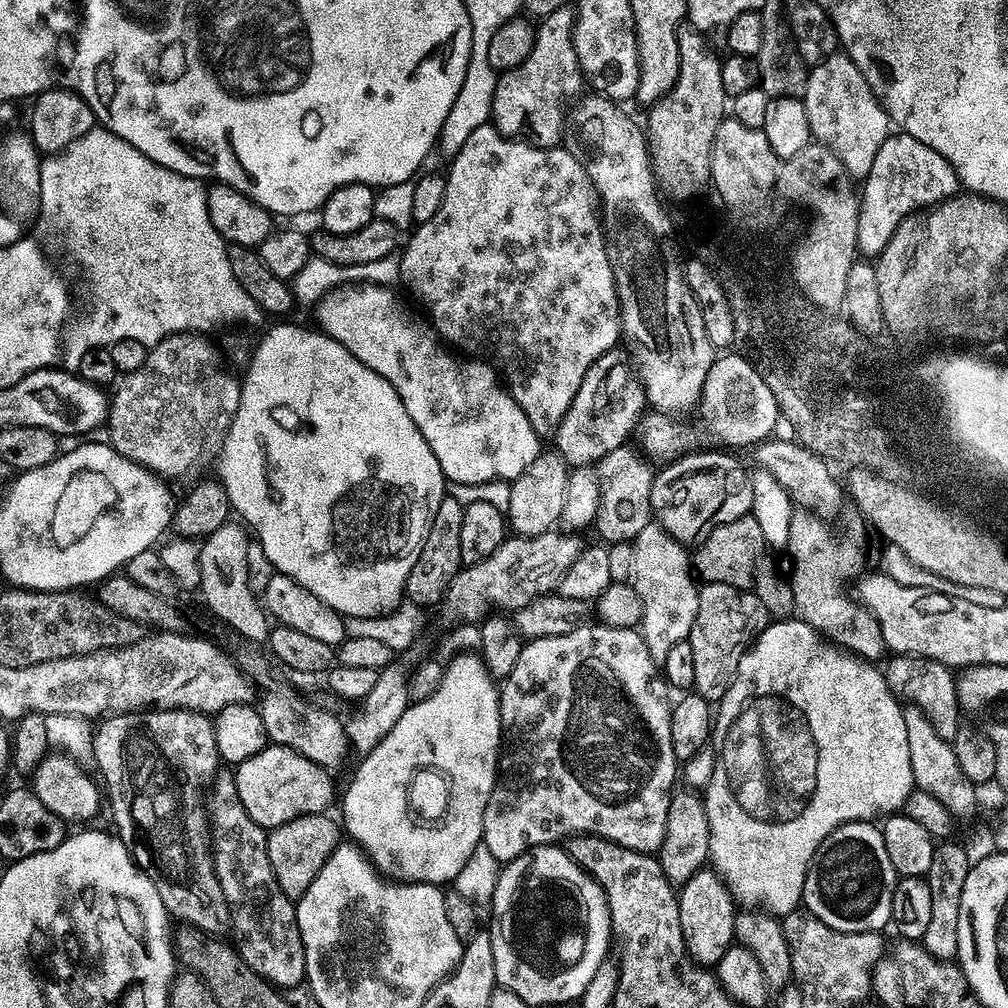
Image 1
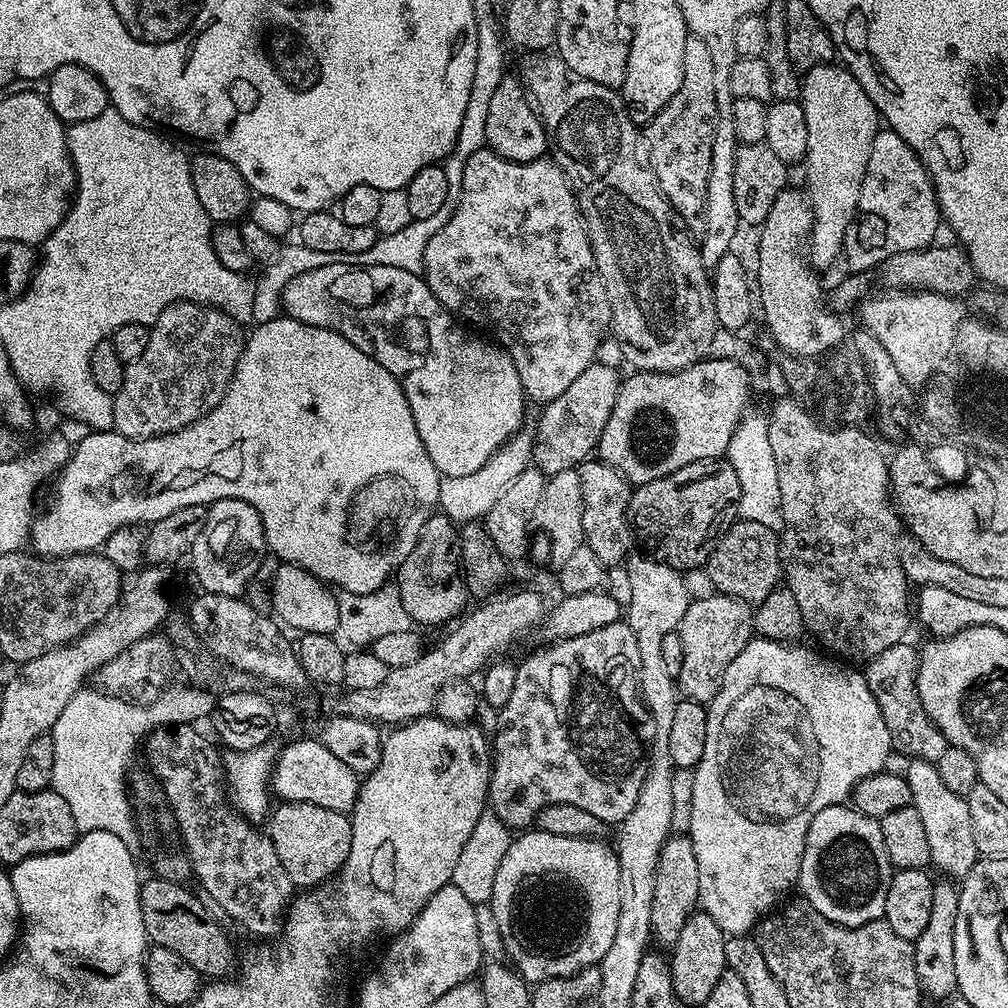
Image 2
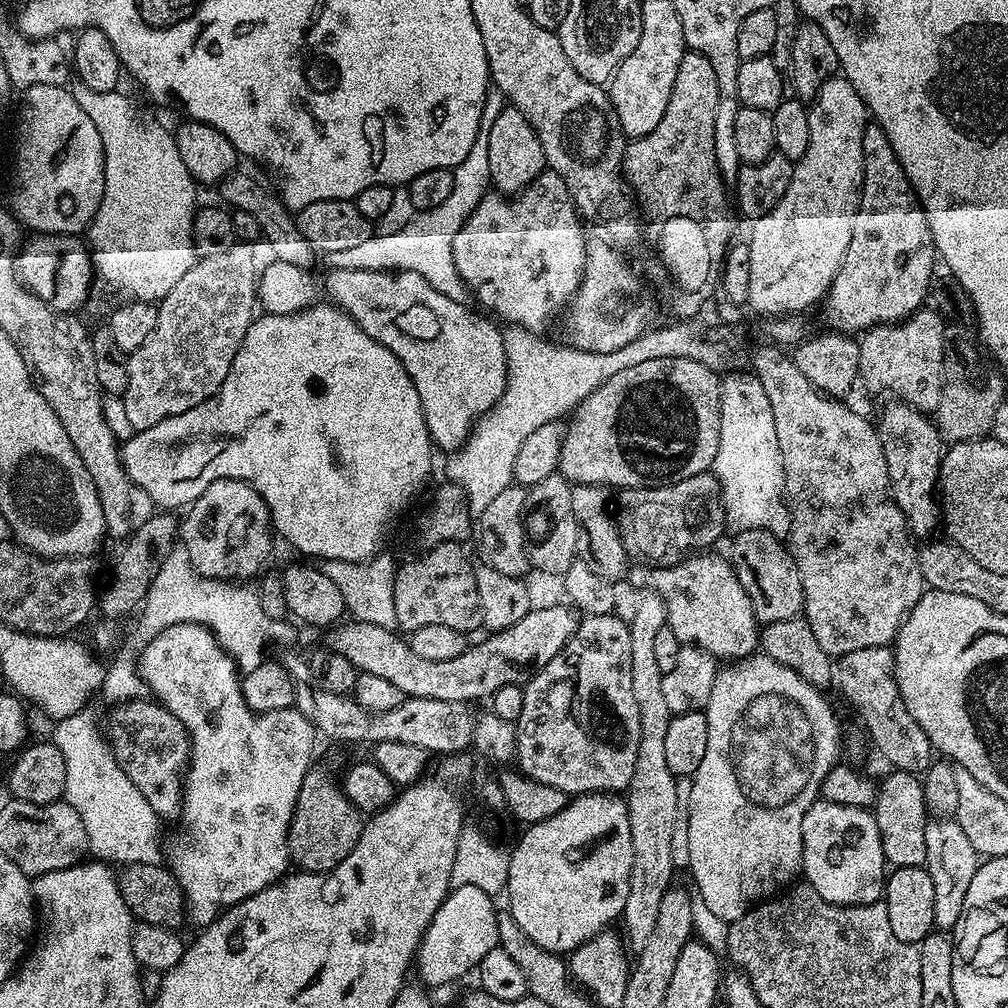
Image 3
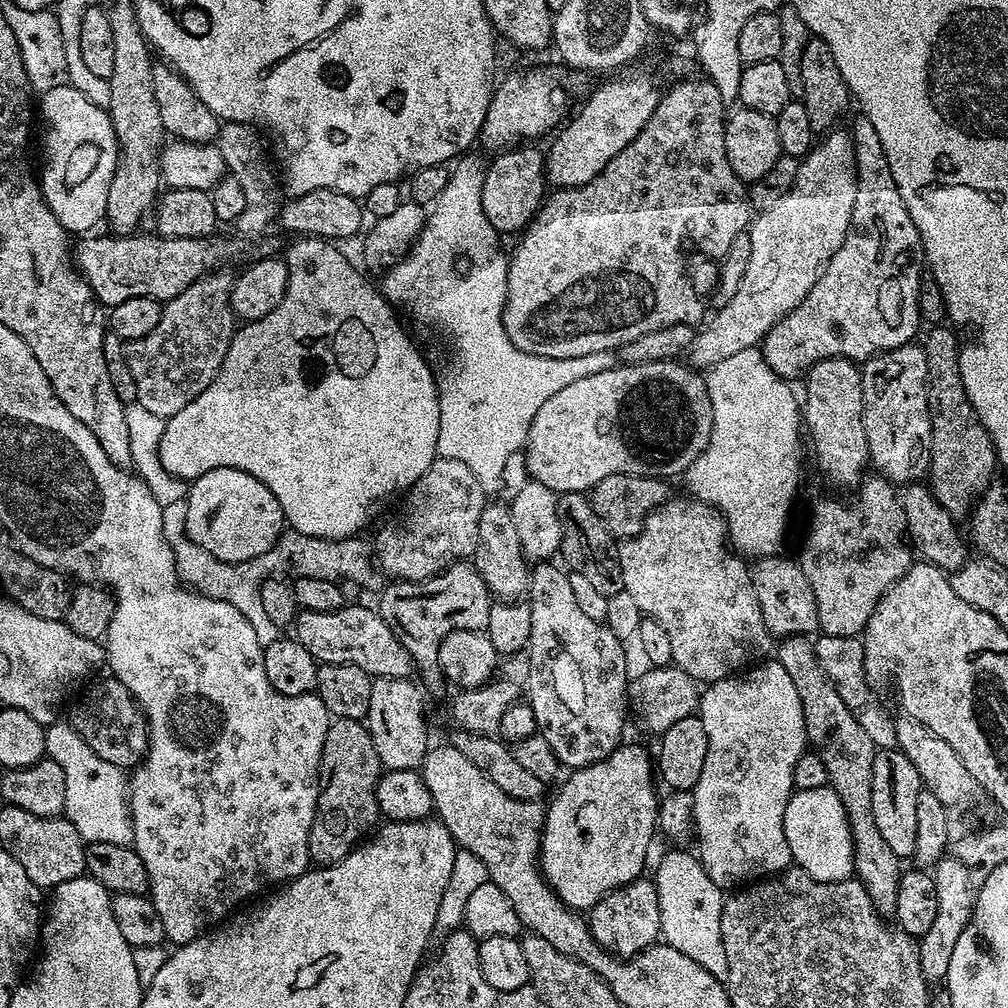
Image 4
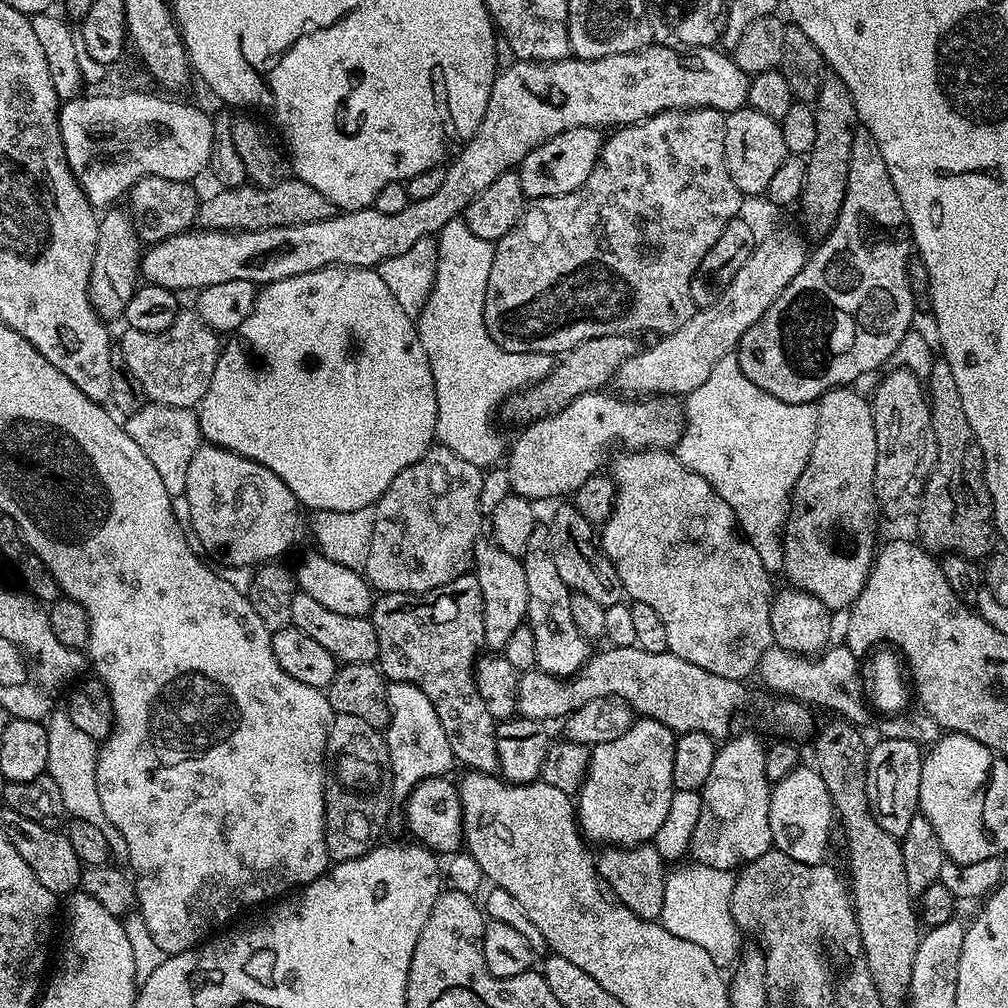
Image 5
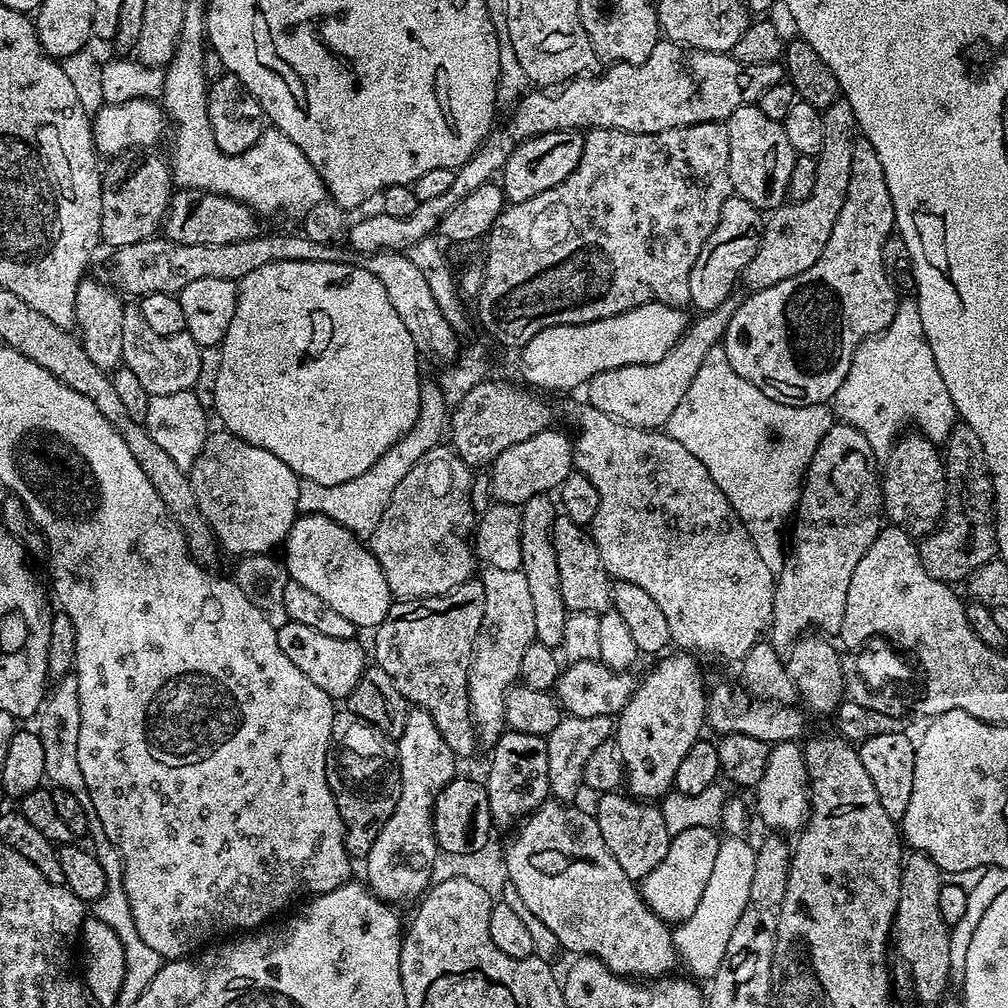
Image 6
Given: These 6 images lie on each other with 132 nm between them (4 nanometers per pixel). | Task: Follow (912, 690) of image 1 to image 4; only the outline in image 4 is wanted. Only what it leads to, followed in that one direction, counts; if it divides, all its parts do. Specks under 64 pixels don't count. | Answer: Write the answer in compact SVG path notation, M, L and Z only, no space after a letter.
M820 634L815 637L814 643L822 670L826 670L830 682L834 682L838 694L842 694L842 702L846 702L846 706L850 706L854 718L858 718L858 722L862 722L862 730L866 730L866 734L870 734L877 749L893 747L896 744L896 729L890 722L888 725L888 712L876 701L875 694L877 695L877 693L866 678L863 639L854 636Z

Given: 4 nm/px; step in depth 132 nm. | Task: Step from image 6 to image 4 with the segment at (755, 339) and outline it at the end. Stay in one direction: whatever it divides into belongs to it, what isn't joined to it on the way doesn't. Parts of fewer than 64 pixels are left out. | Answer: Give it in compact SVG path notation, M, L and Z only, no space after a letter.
M856 114L850 135L856 159L856 197L846 238L828 265L822 269L810 294L802 298L793 312L781 318L762 341L762 351L770 370L789 382L795 381L795 376L803 377L818 362L835 356L863 362L871 356L877 356L879 352L889 352L903 344L913 343L915 336L912 335L922 328L918 294L920 278L925 275L926 265L918 226L914 226L906 210L906 202L902 202L902 194L898 194L898 186L894 186L894 174L890 174L886 150L882 150L882 138L878 138L870 118Z

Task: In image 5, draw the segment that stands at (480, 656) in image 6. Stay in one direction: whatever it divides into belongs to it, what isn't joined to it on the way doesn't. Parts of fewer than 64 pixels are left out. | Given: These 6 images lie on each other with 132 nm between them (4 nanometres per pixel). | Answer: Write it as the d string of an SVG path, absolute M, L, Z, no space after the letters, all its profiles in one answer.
M490 538L476 542L472 555L474 575L478 586L482 586L482 606L484 607L484 648L503 650L510 642L510 634L518 630L528 619L528 595L526 594L526 570L521 557L506 554Z

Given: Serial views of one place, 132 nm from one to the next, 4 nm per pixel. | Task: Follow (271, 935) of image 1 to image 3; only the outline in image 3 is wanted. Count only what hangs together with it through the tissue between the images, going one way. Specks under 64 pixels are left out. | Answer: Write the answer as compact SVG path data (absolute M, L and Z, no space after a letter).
M144 699L126 700L113 707L116 709L108 716L108 728L106 724L108 745L122 770L126 770L126 778L150 802L150 810L161 818L176 818L184 805L184 773L188 770L192 743L186 726L168 708L155 699Z

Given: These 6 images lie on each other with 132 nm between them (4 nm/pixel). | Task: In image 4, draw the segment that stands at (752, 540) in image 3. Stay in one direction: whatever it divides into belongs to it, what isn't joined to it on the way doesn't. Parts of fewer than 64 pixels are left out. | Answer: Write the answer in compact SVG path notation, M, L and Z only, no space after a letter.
M784 554L762 556L751 565L750 571L754 594L762 610L762 622L768 633L783 638L808 636L819 629L818 602L814 602L814 590L810 590L810 582L806 582L806 574L802 574L795 559L787 560Z

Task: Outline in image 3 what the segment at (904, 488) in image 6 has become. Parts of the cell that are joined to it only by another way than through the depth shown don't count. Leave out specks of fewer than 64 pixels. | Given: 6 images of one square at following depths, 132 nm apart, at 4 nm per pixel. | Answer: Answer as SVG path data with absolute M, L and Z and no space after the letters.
M925 306L898 324L879 324L859 337L860 376L872 392L893 392L905 404L925 414L935 413L944 389L944 330L946 321L935 307Z

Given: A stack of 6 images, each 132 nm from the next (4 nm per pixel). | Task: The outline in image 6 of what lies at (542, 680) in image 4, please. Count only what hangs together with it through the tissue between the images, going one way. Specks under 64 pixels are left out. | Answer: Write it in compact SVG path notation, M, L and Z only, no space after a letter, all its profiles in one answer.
M547 495L530 498L520 508L520 541L522 558L519 569L524 573L527 585L530 586L530 598L534 601L534 630L536 640L553 650L559 649L562 642L562 630L566 627L566 618L570 615L567 606L562 602L562 590L558 582L558 562L552 545L552 531L558 515L558 508L552 504Z

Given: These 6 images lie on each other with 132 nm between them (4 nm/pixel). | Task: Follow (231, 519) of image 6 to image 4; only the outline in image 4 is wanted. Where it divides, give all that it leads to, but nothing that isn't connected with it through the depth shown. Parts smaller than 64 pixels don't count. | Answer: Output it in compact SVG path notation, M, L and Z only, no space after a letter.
M233 468L206 470L187 489L186 530L202 550L210 550L222 562L246 562L266 554L286 530L278 498L258 478Z

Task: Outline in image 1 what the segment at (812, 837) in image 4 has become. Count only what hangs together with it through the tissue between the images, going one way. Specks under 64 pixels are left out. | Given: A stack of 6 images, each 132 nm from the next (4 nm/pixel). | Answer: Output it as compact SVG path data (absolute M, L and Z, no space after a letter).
M852 820L835 828L818 846L806 874L802 904L834 930L883 933L892 919L897 879L880 828L866 820Z

